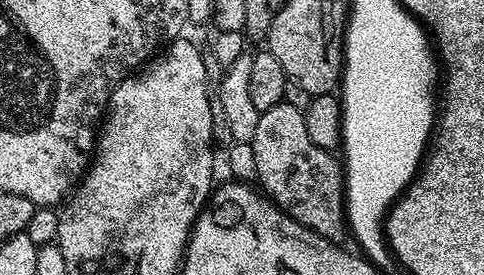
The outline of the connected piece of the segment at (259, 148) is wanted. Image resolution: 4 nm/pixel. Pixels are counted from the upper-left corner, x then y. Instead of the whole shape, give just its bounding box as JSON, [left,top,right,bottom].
[250,100,346,239]

